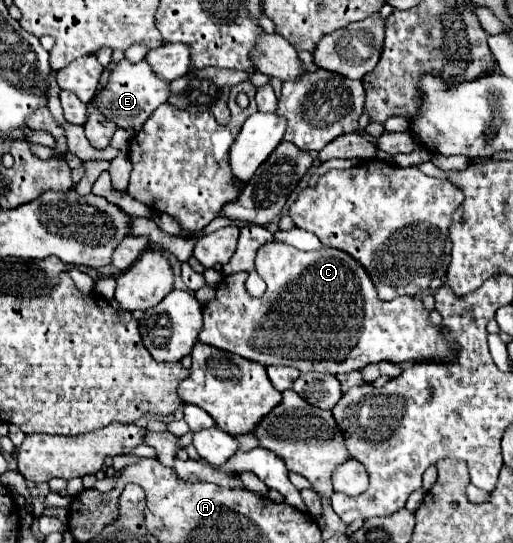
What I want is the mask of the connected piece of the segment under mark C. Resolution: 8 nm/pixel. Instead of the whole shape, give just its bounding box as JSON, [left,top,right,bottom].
[199,241,455,373]

